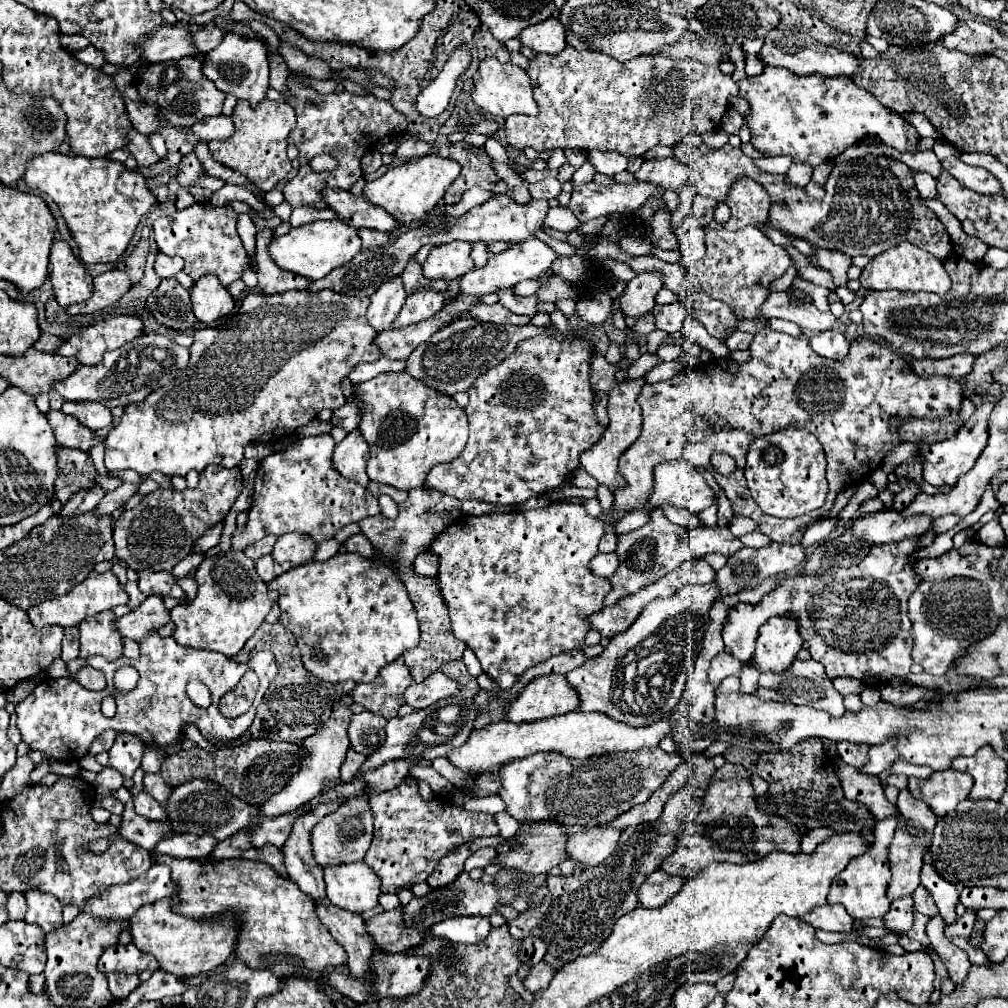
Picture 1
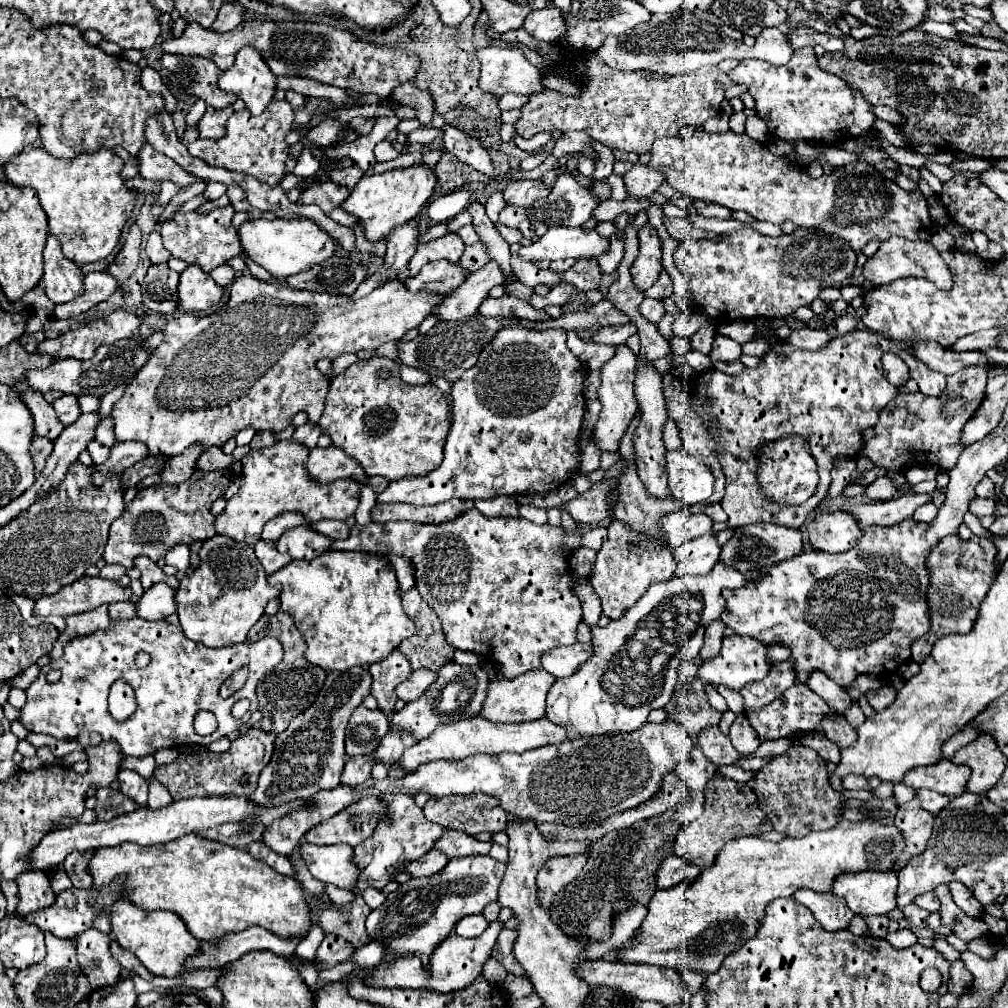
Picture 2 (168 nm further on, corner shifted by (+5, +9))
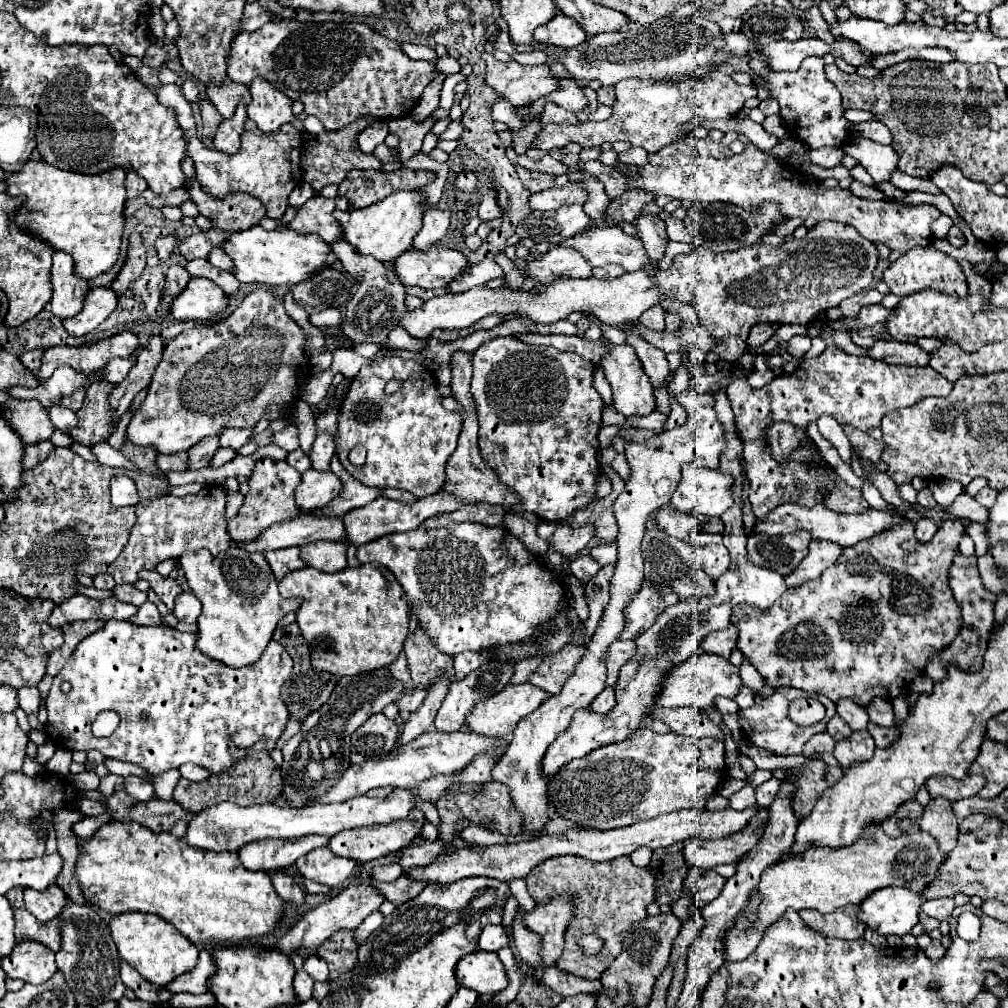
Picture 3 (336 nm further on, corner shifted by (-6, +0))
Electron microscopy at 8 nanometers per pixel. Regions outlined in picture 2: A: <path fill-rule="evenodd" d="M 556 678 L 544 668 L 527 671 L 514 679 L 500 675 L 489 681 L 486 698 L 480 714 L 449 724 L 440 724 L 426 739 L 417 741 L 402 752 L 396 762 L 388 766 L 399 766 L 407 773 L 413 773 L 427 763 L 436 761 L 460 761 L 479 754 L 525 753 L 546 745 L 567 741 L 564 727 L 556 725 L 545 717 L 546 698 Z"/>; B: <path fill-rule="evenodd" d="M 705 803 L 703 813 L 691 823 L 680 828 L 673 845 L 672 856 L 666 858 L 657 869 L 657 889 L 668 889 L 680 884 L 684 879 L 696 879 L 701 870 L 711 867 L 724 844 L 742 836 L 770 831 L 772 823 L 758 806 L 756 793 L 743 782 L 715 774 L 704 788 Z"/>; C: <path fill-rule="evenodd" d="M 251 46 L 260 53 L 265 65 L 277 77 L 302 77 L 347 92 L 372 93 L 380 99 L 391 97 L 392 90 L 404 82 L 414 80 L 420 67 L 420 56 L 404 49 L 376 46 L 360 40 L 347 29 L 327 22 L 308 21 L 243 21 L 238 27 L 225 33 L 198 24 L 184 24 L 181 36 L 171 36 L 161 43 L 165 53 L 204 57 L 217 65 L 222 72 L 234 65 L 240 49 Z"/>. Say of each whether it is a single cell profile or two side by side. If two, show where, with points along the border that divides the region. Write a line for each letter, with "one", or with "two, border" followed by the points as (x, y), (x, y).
A: two, border (479, 716), (499, 723), (519, 723), (544, 716)
B: two, border (673, 854), (681, 856), (701, 869)
C: one

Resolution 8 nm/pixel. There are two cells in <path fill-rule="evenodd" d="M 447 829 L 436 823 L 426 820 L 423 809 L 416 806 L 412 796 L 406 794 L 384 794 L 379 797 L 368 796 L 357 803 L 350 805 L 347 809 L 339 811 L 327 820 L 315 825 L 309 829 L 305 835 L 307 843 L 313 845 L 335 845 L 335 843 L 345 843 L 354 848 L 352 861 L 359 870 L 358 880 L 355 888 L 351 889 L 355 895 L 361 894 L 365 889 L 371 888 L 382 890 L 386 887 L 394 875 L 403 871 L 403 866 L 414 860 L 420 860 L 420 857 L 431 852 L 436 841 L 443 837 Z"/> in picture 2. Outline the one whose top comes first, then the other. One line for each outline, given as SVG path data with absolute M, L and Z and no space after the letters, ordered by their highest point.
M384 794L379 796L384 801L389 813L389 822L380 821L375 833L368 840L362 841L354 848L352 861L359 870L355 888L351 889L355 895L361 894L365 889L382 890L394 875L403 871L403 866L431 852L436 841L443 837L447 829L436 823L426 820L423 809L416 806L412 796L406 794Z
M368 796L309 829L305 841L313 845L345 843L353 848L372 837L380 821L390 821L385 803Z

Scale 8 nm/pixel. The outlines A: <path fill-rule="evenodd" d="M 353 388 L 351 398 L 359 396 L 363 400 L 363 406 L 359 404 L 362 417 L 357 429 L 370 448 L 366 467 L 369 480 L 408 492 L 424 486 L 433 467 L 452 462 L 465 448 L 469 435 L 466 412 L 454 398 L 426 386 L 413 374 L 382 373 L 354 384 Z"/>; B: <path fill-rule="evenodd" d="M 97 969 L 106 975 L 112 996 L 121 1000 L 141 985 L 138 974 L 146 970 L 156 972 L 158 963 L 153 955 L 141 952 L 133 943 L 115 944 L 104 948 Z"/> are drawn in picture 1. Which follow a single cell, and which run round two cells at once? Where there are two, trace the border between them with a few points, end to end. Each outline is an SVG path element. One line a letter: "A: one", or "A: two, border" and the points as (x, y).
A: one
B: two, border (105, 974), (110, 972), (137, 974)

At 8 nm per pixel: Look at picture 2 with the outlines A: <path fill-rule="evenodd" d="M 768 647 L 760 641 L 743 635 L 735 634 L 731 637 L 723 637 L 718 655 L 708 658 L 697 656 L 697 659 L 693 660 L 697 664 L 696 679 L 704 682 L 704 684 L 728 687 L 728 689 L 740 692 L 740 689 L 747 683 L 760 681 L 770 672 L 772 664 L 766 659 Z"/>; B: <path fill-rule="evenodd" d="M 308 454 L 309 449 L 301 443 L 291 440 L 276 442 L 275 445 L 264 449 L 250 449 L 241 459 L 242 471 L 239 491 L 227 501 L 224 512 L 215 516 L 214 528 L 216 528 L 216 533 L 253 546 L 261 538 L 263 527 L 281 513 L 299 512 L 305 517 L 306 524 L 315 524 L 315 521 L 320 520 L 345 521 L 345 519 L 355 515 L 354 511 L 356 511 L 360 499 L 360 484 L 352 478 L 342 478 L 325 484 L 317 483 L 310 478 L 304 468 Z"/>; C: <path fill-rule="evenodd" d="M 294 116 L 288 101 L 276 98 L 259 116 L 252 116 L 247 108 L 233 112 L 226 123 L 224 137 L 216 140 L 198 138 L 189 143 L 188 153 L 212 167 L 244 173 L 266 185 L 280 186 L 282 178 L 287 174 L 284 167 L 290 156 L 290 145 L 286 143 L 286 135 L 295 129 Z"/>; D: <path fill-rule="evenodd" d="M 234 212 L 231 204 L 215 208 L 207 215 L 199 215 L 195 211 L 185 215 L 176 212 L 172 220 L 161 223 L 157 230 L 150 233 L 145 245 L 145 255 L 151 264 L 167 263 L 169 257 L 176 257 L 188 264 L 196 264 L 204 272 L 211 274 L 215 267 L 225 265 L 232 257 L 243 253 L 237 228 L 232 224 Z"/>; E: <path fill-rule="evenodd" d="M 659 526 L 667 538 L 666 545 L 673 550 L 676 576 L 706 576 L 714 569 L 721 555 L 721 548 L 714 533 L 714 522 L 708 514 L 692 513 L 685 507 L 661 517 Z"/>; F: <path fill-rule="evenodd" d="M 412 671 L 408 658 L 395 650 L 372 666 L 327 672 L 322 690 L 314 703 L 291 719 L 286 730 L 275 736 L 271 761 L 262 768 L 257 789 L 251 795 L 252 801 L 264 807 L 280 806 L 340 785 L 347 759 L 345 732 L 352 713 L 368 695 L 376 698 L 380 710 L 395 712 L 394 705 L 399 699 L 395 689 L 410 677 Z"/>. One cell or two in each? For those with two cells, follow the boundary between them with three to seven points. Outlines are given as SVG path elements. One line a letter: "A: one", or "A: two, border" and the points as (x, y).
A: one
B: one
C: one
D: two, border (158, 229), (163, 247), (171, 256)
E: two, border (713, 533), (709, 532), (686, 540), (673, 550)
F: two, border (369, 666), (371, 680), (371, 694)

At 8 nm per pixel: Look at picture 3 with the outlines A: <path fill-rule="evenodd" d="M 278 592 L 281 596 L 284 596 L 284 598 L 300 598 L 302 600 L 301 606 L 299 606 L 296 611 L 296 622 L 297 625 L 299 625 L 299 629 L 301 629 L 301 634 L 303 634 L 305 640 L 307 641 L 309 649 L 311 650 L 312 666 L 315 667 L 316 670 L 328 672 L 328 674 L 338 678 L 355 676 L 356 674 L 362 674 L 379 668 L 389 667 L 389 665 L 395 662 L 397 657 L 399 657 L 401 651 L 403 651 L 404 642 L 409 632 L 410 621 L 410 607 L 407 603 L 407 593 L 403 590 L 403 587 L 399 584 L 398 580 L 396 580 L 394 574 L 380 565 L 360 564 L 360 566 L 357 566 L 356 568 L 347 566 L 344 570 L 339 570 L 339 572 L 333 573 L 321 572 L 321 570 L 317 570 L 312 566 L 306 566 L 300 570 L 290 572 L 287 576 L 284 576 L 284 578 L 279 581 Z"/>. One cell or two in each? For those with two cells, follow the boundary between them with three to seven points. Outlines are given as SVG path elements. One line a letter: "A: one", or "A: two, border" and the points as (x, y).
A: one

